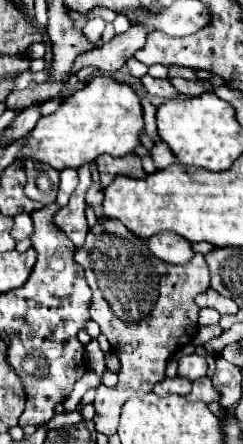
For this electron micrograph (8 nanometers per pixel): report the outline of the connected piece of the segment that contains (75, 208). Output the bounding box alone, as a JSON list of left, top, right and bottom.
[54,168,92,248]

